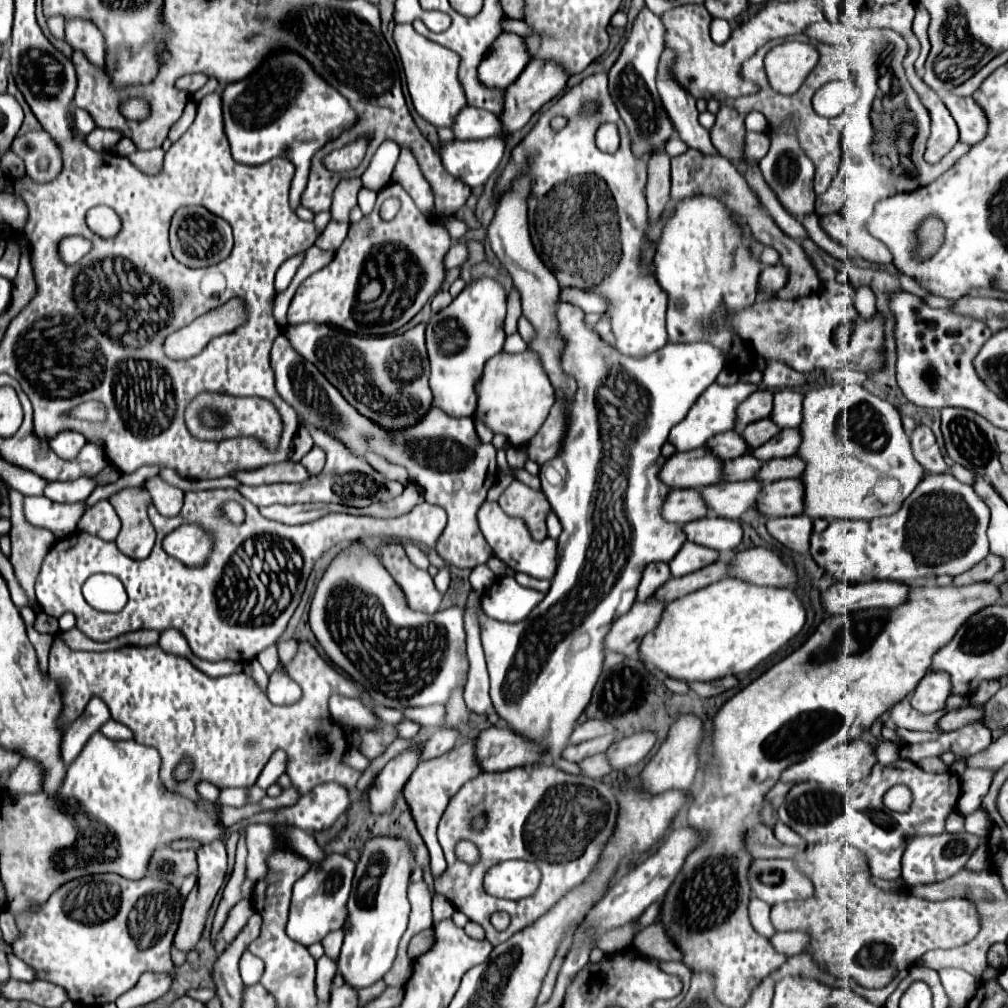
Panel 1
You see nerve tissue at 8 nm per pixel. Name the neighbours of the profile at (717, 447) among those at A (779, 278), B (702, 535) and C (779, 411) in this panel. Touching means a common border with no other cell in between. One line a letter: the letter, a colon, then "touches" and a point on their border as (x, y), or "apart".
A: apart
B: apart
C: apart

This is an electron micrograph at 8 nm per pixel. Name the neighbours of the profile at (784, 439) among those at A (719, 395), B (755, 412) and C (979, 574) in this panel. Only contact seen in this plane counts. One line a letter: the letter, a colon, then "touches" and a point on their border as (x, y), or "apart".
A: apart
B: apart
C: apart

